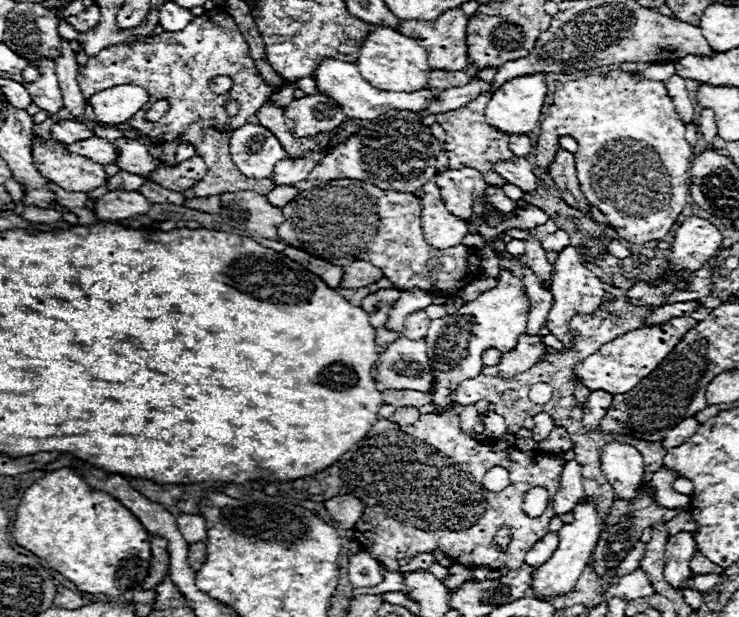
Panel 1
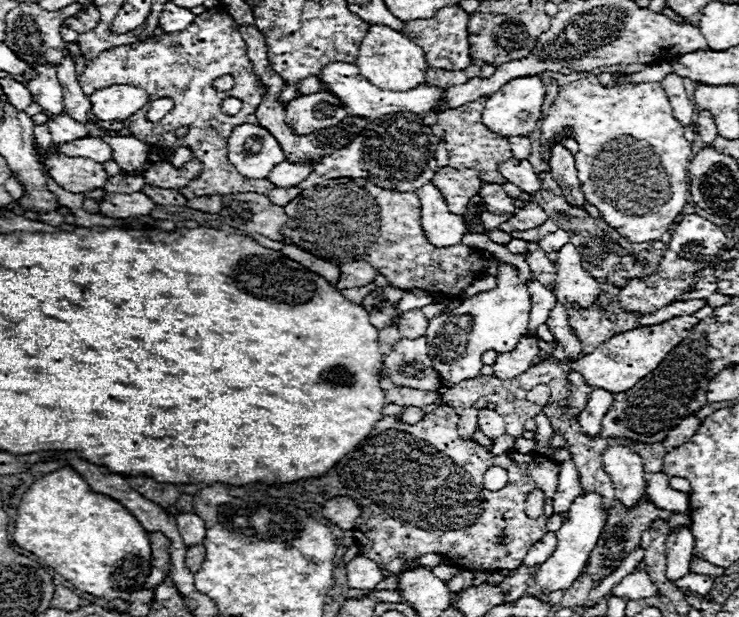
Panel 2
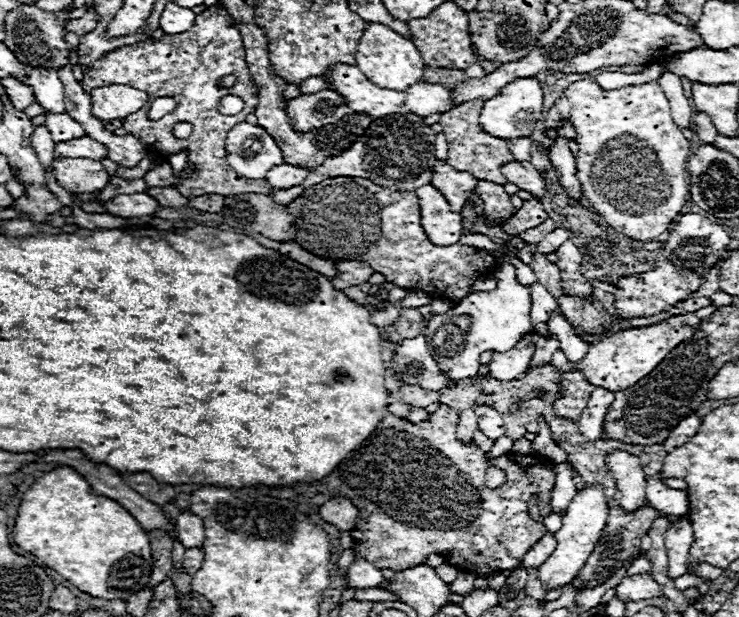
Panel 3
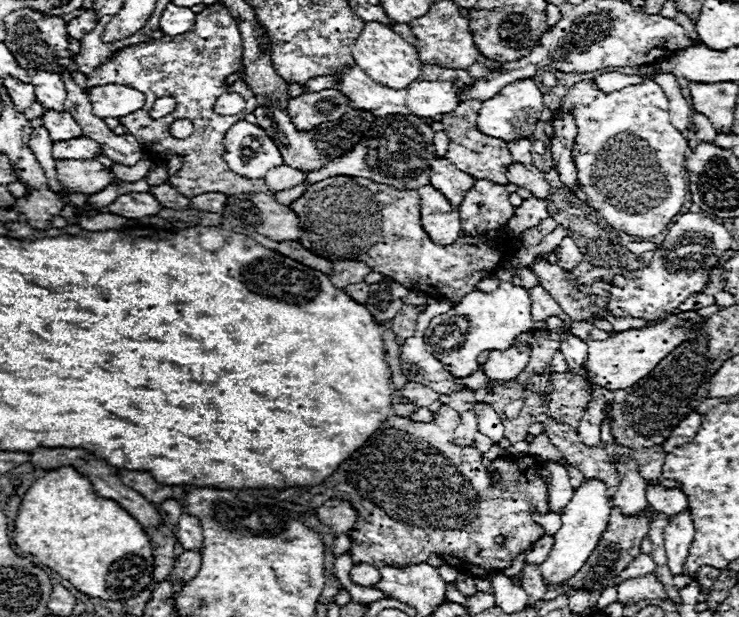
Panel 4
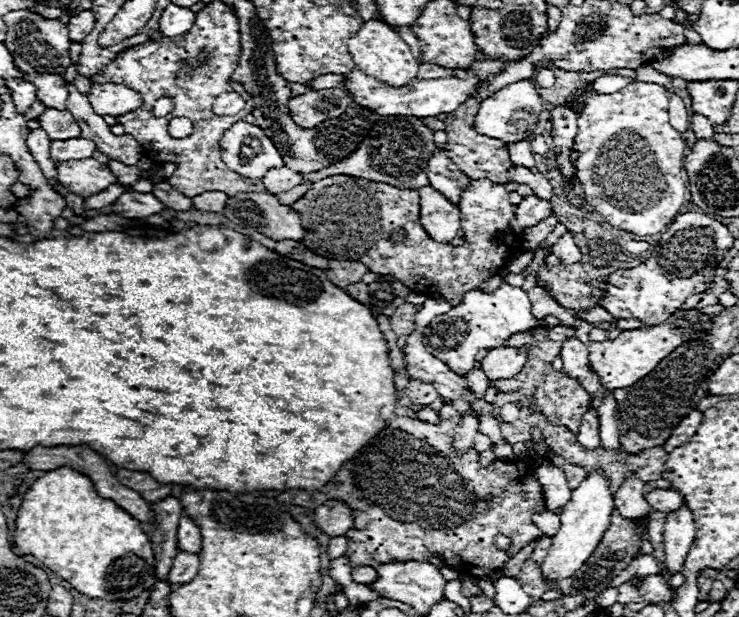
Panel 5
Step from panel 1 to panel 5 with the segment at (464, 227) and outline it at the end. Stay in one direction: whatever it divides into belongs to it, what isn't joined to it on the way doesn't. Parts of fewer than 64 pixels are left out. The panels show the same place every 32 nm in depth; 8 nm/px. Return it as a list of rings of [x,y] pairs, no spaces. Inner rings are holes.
[[[432,186],[420,188],[418,194],[420,194],[420,222],[424,230],[436,242],[448,244],[452,238],[458,236],[458,230],[460,230],[458,206],[448,202]]]

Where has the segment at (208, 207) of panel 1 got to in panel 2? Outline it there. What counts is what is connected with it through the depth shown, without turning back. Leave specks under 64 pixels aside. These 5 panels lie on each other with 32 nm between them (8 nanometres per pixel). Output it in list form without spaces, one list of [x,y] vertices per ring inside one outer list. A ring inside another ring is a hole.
[[[202,196],[202,198],[188,200],[186,206],[188,206],[188,208],[194,208],[194,210],[218,214],[218,212],[222,210],[222,198],[220,198],[220,196]]]

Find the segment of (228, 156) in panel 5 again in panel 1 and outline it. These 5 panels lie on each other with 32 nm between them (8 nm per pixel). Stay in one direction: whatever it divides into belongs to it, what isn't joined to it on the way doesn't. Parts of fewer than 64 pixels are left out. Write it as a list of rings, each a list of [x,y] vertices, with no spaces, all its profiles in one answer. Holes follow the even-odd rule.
[[[244,124],[230,136],[230,154],[248,178],[270,178],[278,160],[286,158],[278,138],[260,124]]]

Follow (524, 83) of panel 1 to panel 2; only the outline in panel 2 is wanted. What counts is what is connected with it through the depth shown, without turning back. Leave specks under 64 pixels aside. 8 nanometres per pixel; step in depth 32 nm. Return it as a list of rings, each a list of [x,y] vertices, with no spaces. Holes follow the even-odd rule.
[[[540,74],[514,78],[514,82],[502,86],[502,90],[498,90],[498,94],[494,94],[486,102],[486,108],[482,112],[482,122],[500,136],[528,136],[536,128],[536,122],[542,116],[544,96],[546,96],[546,86]]]

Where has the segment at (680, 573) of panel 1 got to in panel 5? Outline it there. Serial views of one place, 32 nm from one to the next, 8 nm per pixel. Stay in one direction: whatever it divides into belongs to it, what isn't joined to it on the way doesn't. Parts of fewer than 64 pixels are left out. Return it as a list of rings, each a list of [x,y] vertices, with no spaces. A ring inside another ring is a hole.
[[[682,506],[678,512],[668,514],[664,526],[664,552],[666,552],[666,566],[672,574],[682,572],[690,544],[694,542],[694,532],[696,528],[688,506]]]

